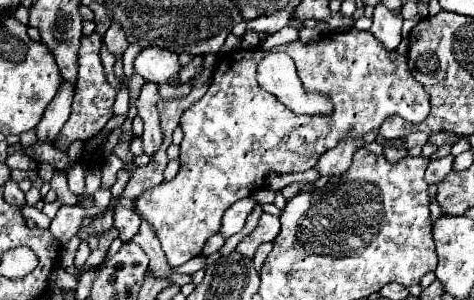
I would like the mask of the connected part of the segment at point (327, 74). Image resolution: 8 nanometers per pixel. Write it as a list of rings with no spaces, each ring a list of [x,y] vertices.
[[[350,28],[336,32],[334,38],[320,38],[312,44],[302,44],[296,40],[292,44],[280,46],[278,50],[290,54],[290,58],[296,62],[298,76],[306,90],[326,94],[332,100],[334,110],[332,114],[294,114],[292,110],[286,110],[286,106],[282,106],[282,102],[278,102],[274,94],[262,90],[256,82],[256,66],[264,58],[264,50],[240,48],[222,56],[214,70],[214,80],[206,96],[182,114],[180,126],[184,130],[184,140],[180,144],[178,176],[170,182],[152,186],[136,198],[138,216],[150,222],[152,230],[158,234],[168,264],[174,268],[182,266],[202,252],[204,242],[218,232],[224,210],[230,208],[236,200],[246,198],[256,188],[260,188],[266,174],[310,170],[318,162],[320,154],[334,148],[342,138],[362,138],[368,132],[378,134],[382,122],[390,116],[400,116],[410,124],[422,122],[428,116],[428,94],[412,78],[406,66],[406,56],[402,56],[398,50],[386,50],[382,42],[378,42],[378,38],[374,38],[374,34],[370,34],[368,30]]]

